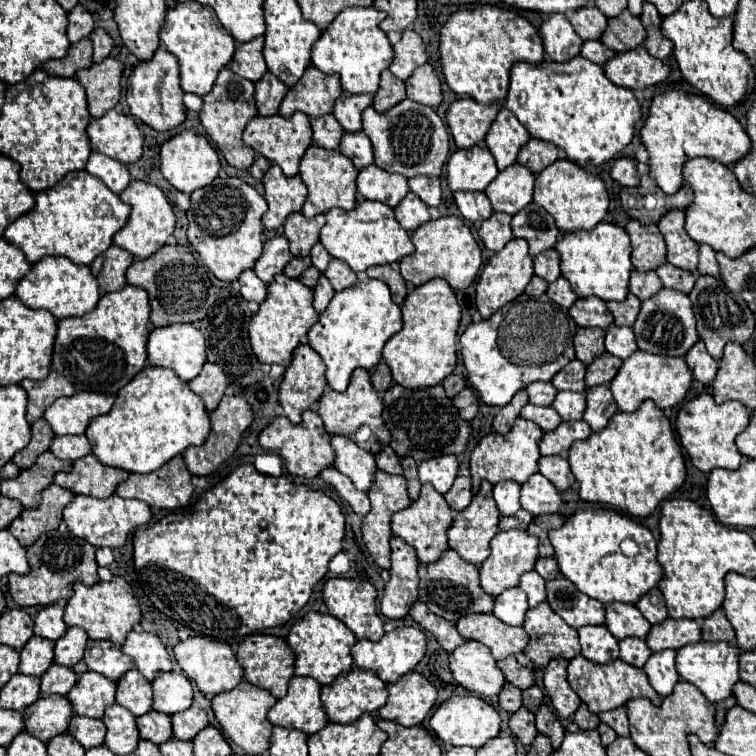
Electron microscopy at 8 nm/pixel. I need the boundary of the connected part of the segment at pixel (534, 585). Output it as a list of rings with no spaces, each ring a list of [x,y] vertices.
[[[534,570],[522,574],[520,588],[526,592],[530,608],[536,608],[540,602],[546,600],[546,580],[538,572],[534,572]]]

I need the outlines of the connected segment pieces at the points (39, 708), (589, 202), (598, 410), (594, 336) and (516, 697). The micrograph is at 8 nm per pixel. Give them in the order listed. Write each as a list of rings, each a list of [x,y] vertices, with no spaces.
[[[44,696],[24,710],[26,732],[48,742],[68,732],[72,716],[76,716],[76,712],[66,696]]]
[[[556,160],[552,166],[548,166],[536,176],[534,202],[554,216],[558,230],[564,234],[572,230],[574,232],[592,230],[598,222],[604,220],[610,206],[610,198],[608,198],[604,182],[568,160]]]
[[[608,386],[588,388],[586,398],[588,398],[588,406],[584,412],[584,420],[592,426],[594,432],[600,432],[608,424],[608,420],[618,412],[618,406]]]
[[[580,328],[574,338],[576,358],[582,360],[584,364],[590,364],[596,356],[604,354],[606,352],[604,336],[606,336],[606,330],[602,328]]]
[[[506,684],[504,690],[502,690],[502,694],[500,694],[500,698],[498,698],[498,702],[500,702],[502,710],[514,714],[522,706],[522,690],[516,688],[516,686],[512,686],[512,684]]]

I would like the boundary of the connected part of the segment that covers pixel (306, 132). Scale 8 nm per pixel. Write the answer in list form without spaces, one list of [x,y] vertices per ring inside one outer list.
[[[294,114],[292,118],[256,116],[254,120],[250,120],[250,124],[244,130],[244,142],[250,148],[254,148],[258,154],[266,156],[270,162],[278,164],[286,176],[296,176],[300,160],[302,160],[306,148],[312,144],[310,118],[306,114]]]

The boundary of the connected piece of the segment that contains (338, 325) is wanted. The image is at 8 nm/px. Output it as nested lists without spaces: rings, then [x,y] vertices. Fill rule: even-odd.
[[[362,280],[348,292],[336,292],[332,306],[320,314],[320,322],[310,328],[308,344],[326,362],[328,386],[336,392],[348,388],[350,376],[356,368],[372,370],[380,358],[388,338],[402,330],[402,310],[392,302],[390,288],[380,280]]]

